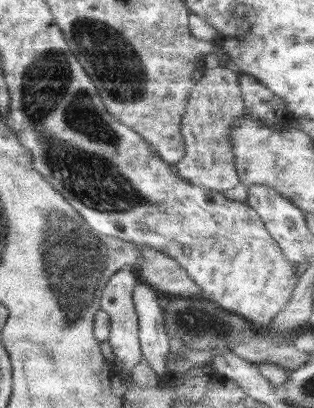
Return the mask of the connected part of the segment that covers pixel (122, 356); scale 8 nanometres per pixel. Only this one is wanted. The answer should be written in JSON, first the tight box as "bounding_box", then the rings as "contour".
{"bounding_box":[100,268,142,368],"contour":[[[131,268],[118,270],[104,286],[100,297],[100,308],[103,309],[110,318],[110,341],[109,346],[115,354],[115,365],[117,368],[134,367],[142,358],[140,340],[138,337],[138,316],[134,309],[133,290],[137,280]]]}

